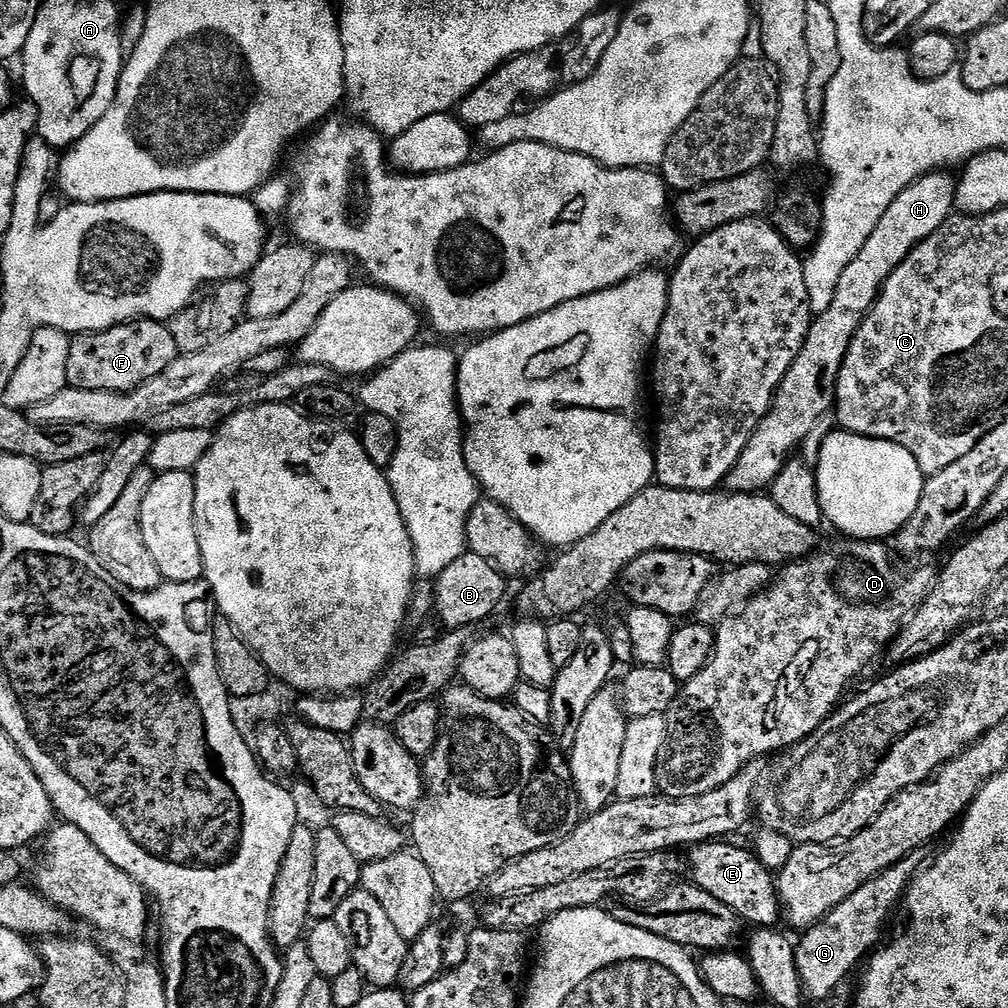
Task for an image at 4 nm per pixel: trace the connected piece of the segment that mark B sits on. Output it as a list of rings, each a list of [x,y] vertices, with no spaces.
[[[465,551],[455,562],[450,562],[446,570],[434,584],[434,612],[448,630],[457,628],[471,629],[472,624],[480,624],[504,600],[504,573],[498,571],[486,558],[478,558],[478,554]]]

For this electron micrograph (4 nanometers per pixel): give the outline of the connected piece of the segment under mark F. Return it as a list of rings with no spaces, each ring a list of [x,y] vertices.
[[[130,320],[104,332],[76,334],[71,337],[66,363],[67,387],[129,392],[142,386],[142,382],[150,382],[154,374],[162,374],[177,355],[171,327],[159,320]]]

